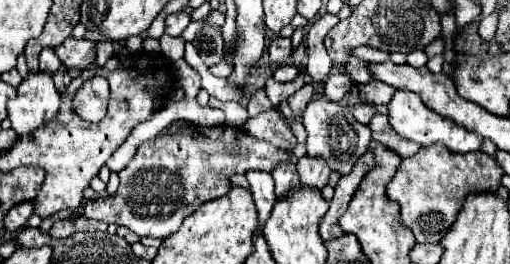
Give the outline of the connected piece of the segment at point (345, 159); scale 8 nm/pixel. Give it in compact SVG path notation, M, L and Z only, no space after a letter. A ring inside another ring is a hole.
M312 100L302 116L302 124L308 132L306 138L306 154L312 158L324 158L332 172L338 172L340 176L346 176L358 158L368 150L370 144L370 128L356 122L350 110L338 102L330 100Z

